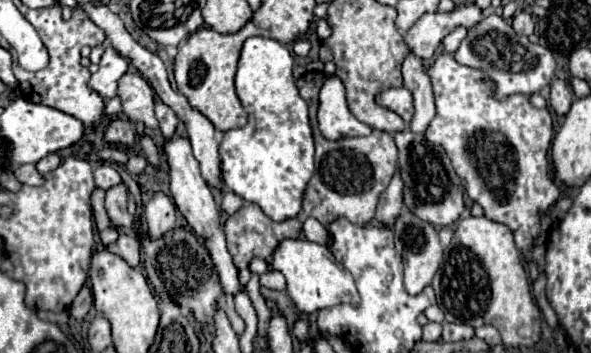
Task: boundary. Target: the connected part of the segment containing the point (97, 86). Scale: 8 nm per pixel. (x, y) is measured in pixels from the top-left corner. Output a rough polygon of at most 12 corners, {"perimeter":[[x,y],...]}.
{"perimeter":[[114,48],[106,52],[90,78],[90,90],[104,100],[116,96],[116,82],[128,60]]}

